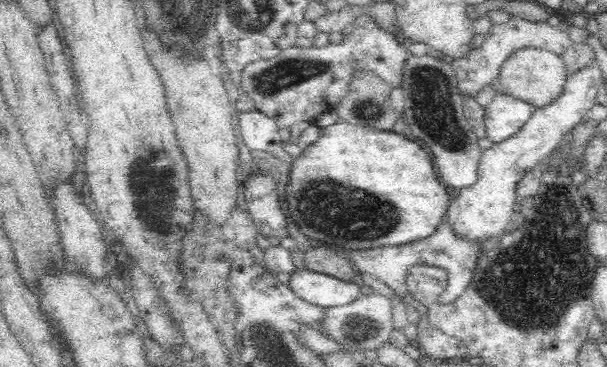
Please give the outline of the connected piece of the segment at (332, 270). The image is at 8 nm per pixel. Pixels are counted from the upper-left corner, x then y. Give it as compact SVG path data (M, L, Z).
M308 248L303 253L304 269L341 280L360 282L360 274L356 274L352 264L346 262L334 248Z

